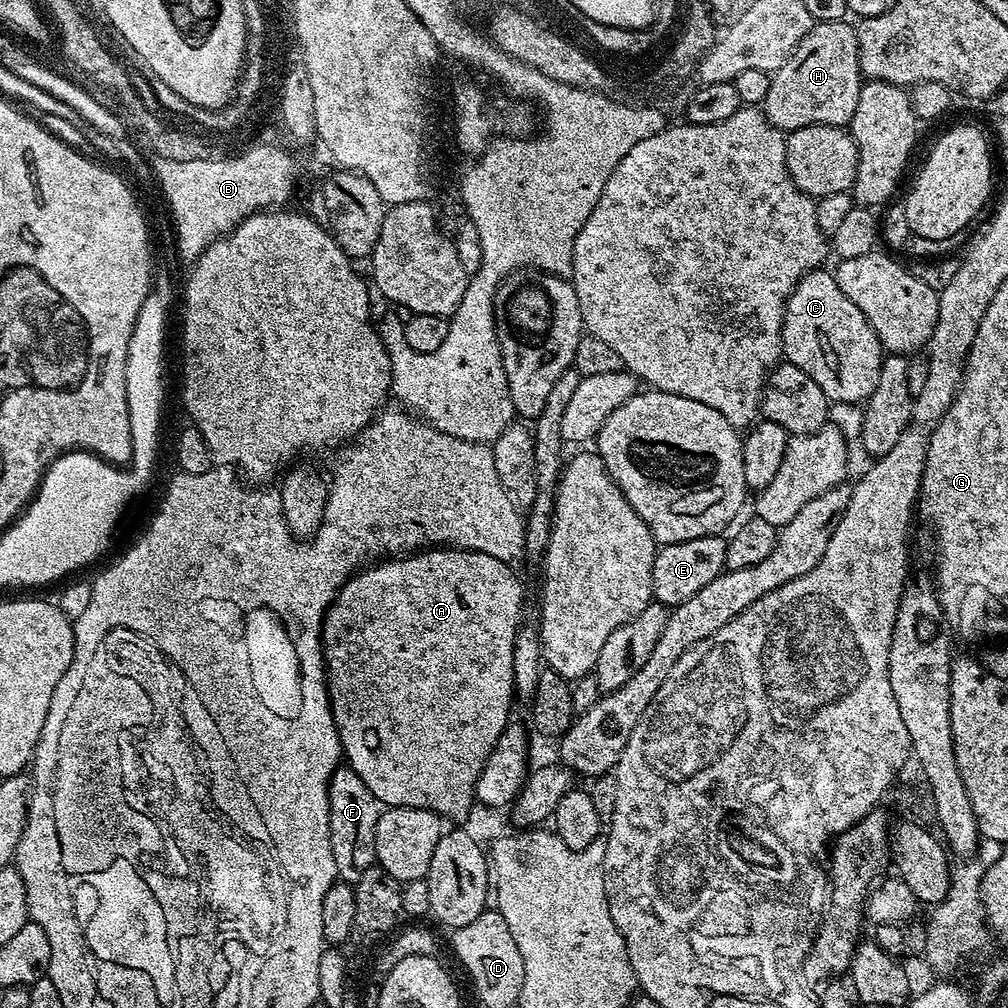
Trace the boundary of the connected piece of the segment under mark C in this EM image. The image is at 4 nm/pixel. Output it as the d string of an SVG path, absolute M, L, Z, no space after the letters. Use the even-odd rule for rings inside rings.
M815 270L806 273L798 281L796 288L789 294L785 303L784 321L782 322L782 342L784 343L784 356L787 363L798 366L818 386L822 386L822 394L828 396L829 401L840 404L856 404L868 399L870 394L874 394L874 386L878 386L878 374L882 370L882 362L886 355L884 347L880 344L878 334L866 322L866 314L842 294L838 286L835 275L831 271Z

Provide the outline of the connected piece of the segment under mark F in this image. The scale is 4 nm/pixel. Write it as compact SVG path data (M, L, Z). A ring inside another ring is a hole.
M341 766L328 779L328 797L330 798L330 842L334 850L337 877L345 884L355 886L358 878L366 874L376 864L376 847L374 846L374 830L378 826L378 818L382 805L374 794L370 794L370 786L358 778L354 769Z

